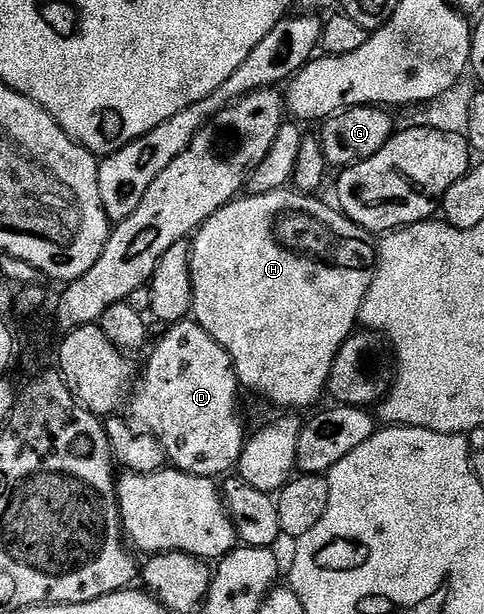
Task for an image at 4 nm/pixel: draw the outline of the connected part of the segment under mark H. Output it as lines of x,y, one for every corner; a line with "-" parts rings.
284,190
269,194
240,195
226,204
213,218
209,218
195,233
190,241
191,246
191,281
193,282
193,302
191,310
196,324
204,328
221,347
231,355
235,373
240,385
259,396
267,396
267,400
279,410
299,410
295,408
314,409
322,396
327,392
327,383
333,370
333,362
341,350
341,346
356,331
359,324
359,311
365,302
365,294
369,294
369,286
373,286
375,265
377,263
377,244
372,233
357,226
348,216
344,216
338,207
330,208
327,204
315,200
314,195
298,190

